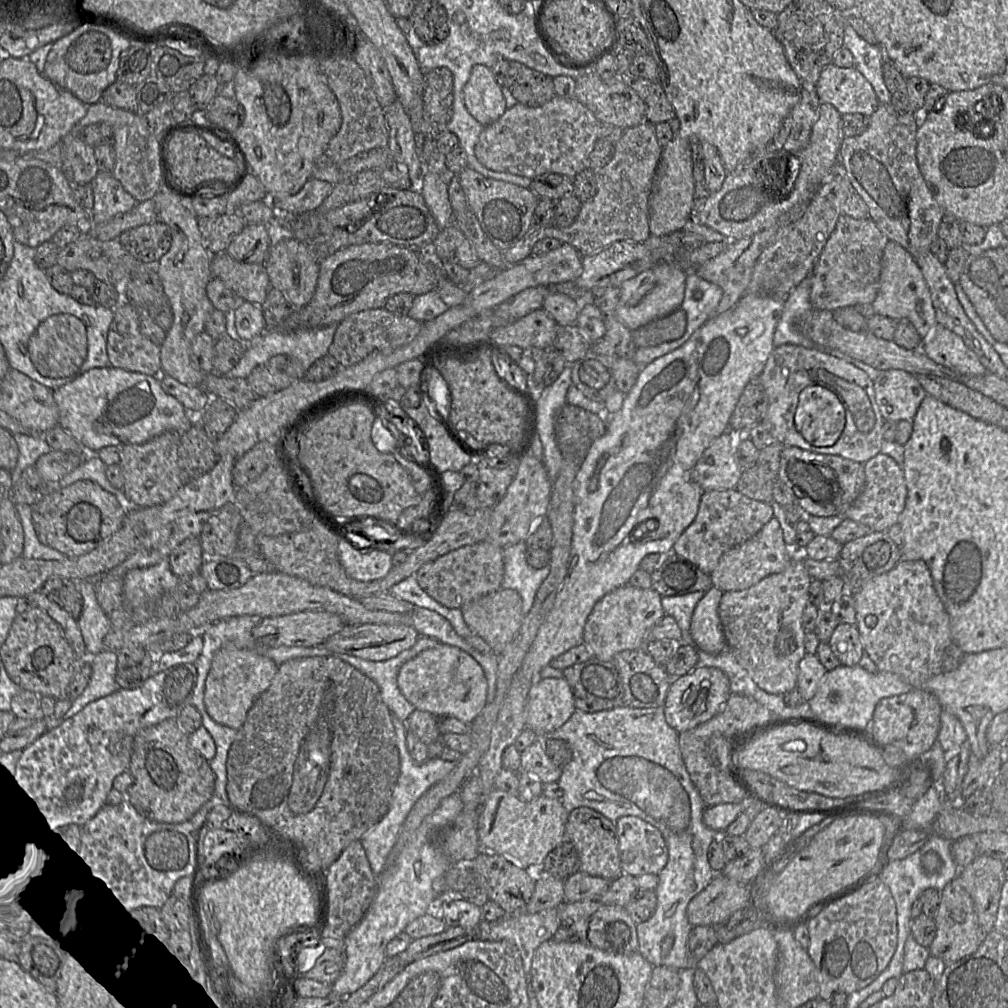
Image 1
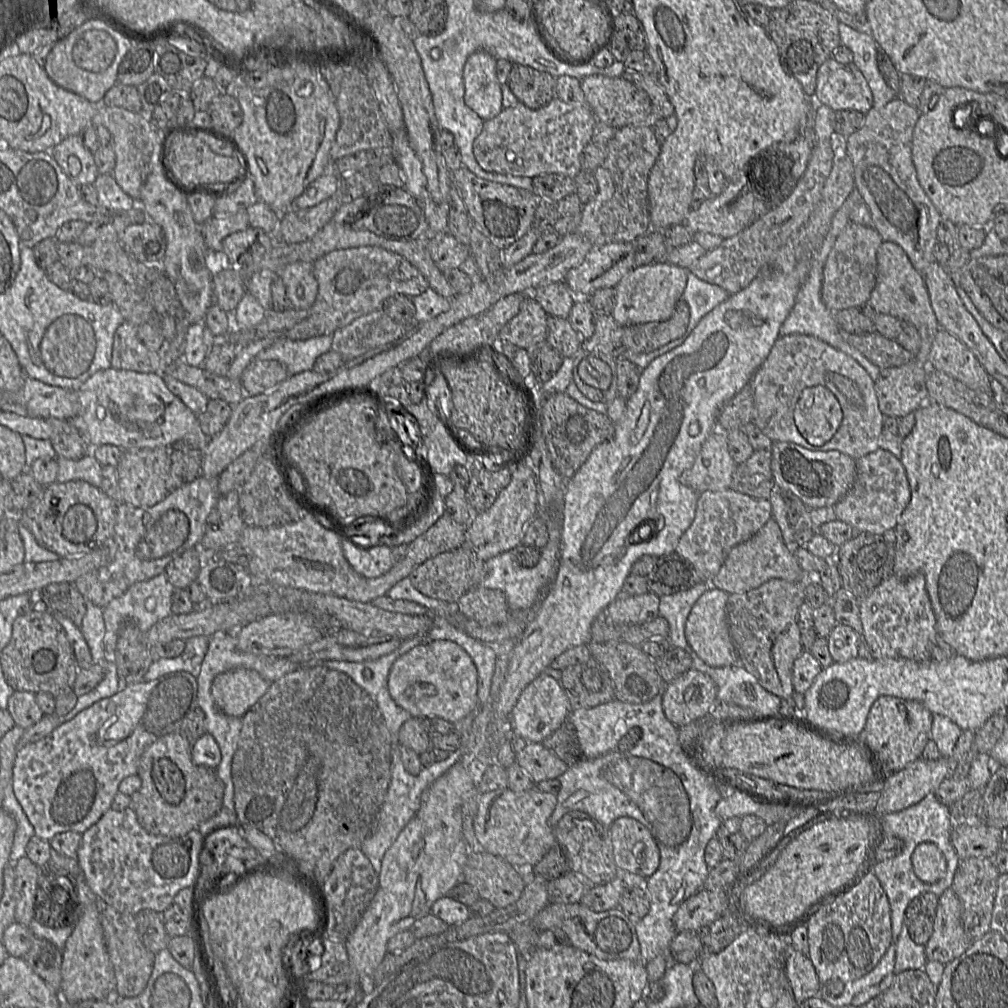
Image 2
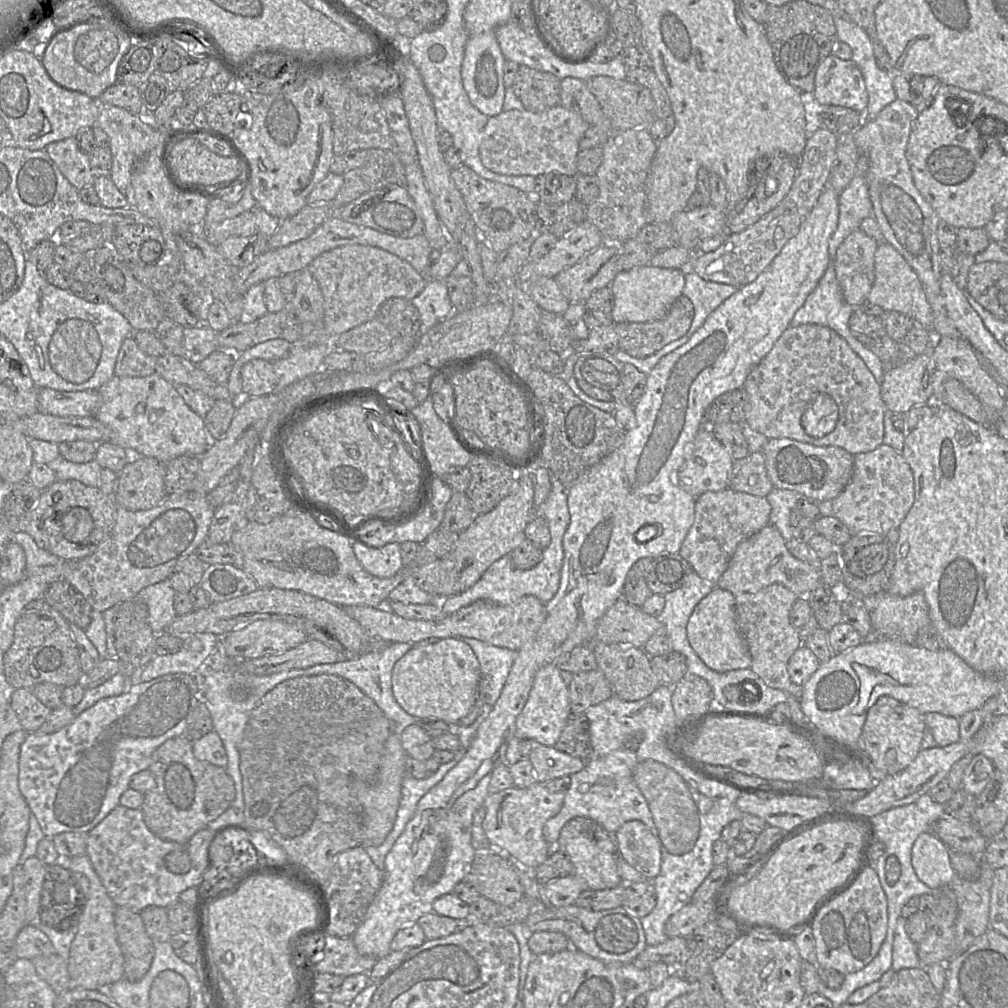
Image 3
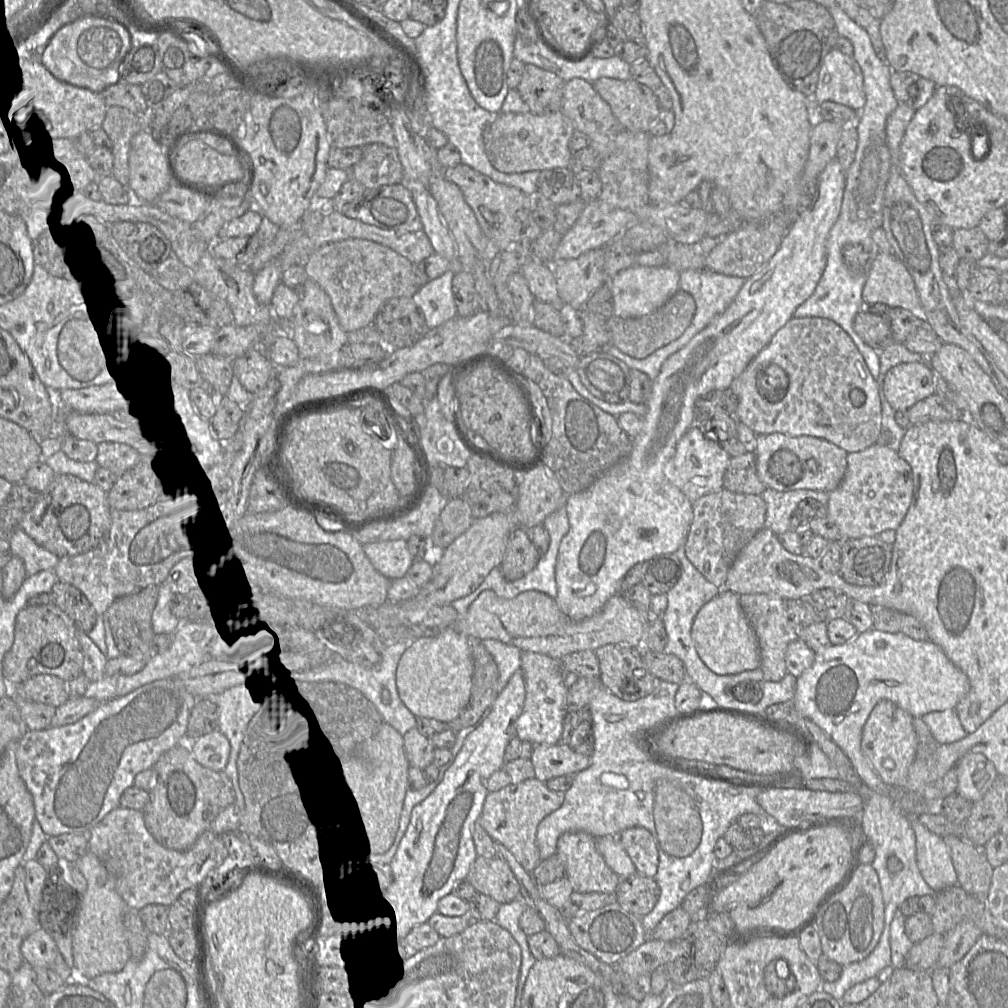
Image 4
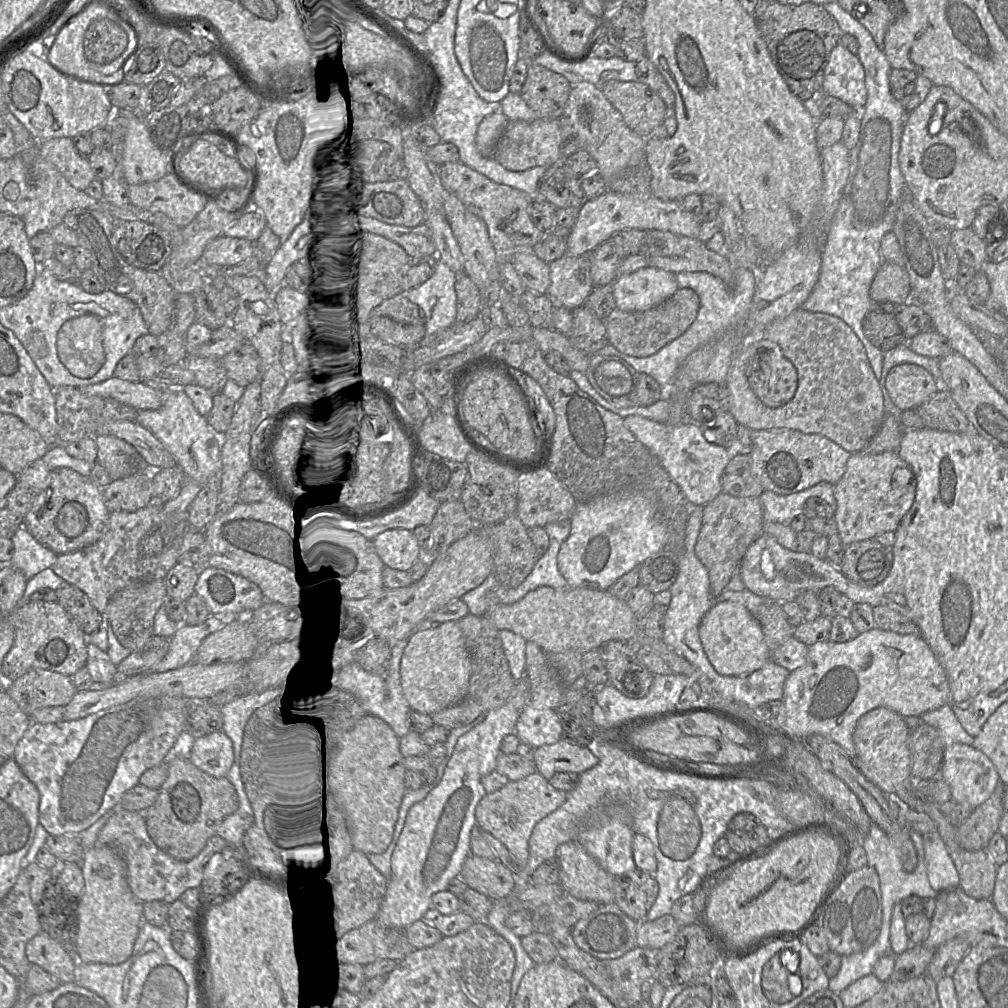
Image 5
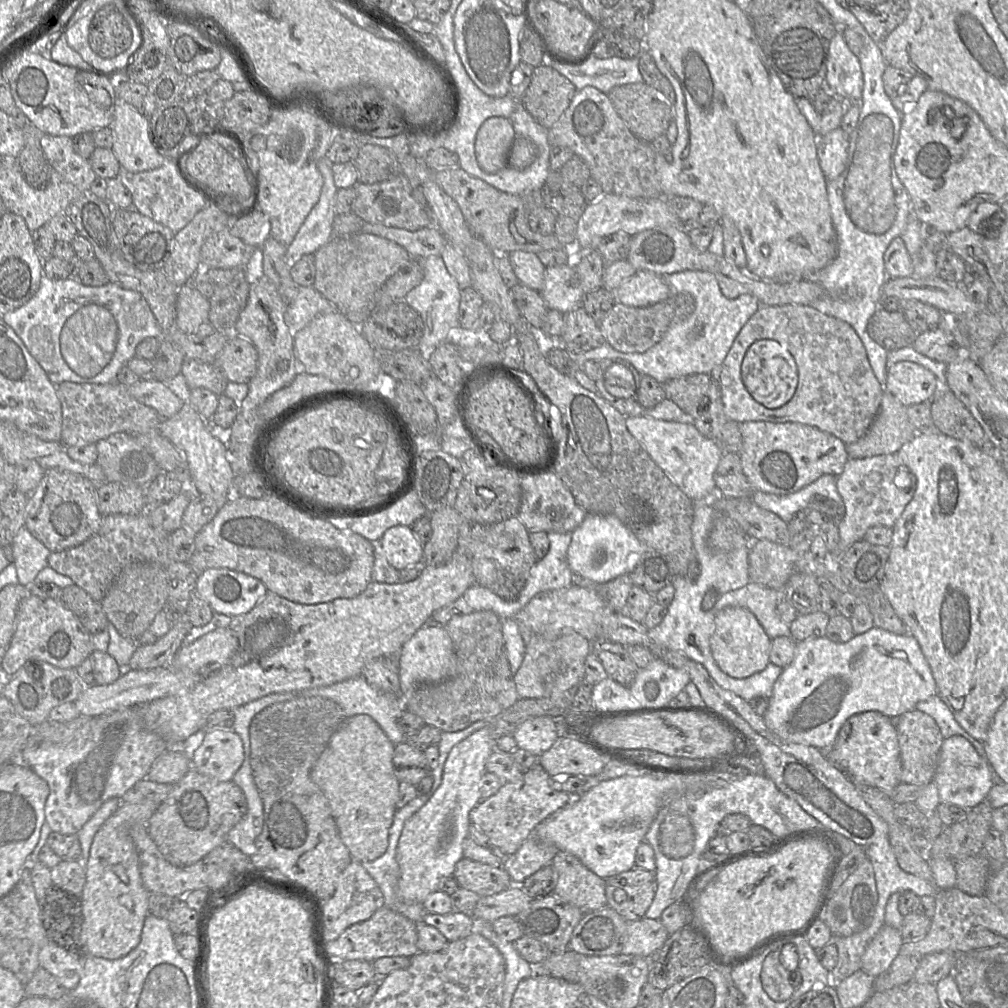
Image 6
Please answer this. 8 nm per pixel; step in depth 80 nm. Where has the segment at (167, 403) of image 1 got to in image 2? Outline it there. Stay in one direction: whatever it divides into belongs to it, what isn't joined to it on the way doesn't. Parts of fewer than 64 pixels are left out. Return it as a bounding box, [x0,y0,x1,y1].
[72,368,198,451]

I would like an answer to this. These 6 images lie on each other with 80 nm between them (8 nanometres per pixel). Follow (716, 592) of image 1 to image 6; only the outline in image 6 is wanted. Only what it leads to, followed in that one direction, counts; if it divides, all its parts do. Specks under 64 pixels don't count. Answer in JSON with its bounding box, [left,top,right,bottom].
[710,607,771,679]

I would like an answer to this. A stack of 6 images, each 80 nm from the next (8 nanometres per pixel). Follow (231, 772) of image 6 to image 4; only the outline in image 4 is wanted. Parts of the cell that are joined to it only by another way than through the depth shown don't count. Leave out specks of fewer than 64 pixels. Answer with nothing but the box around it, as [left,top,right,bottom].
[192,730,230,771]

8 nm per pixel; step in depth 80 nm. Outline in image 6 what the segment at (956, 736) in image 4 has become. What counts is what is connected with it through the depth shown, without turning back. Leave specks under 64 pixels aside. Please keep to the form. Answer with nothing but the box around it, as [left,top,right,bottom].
[916,695,985,758]

